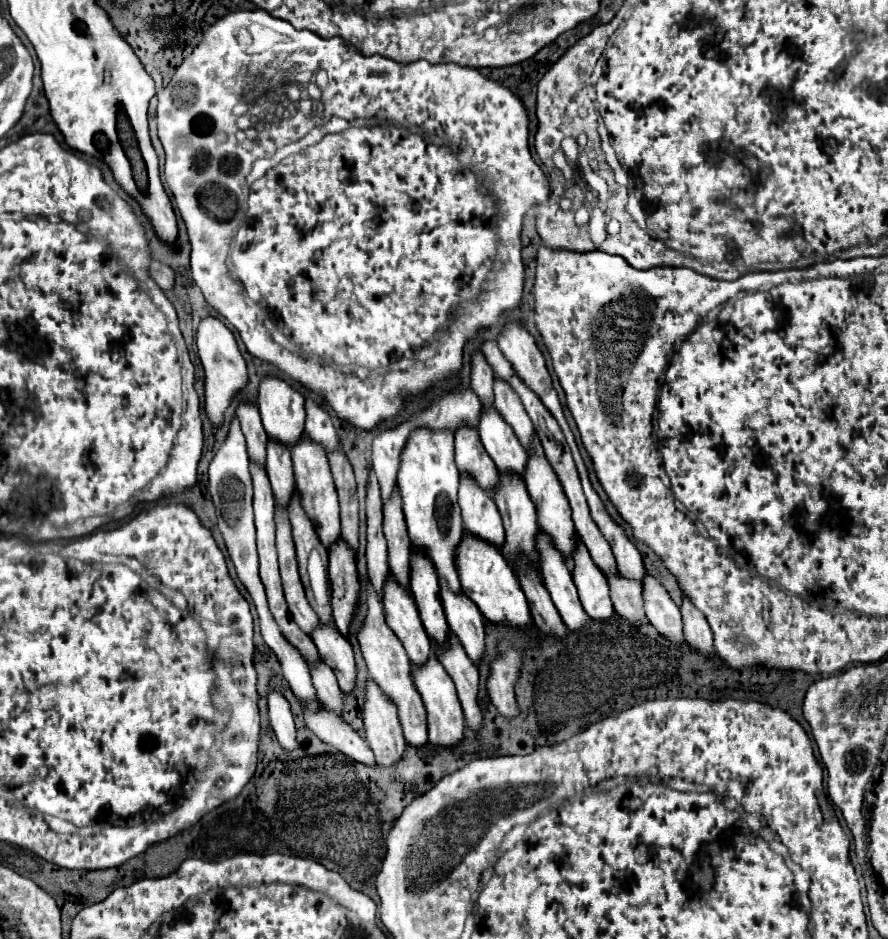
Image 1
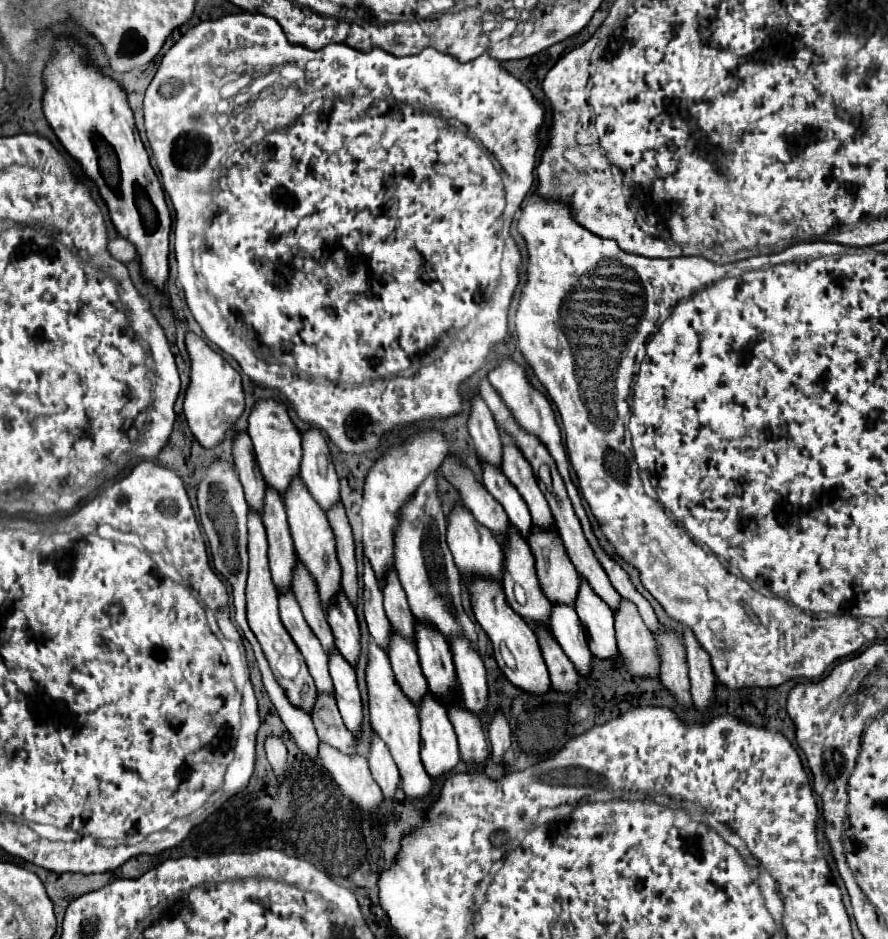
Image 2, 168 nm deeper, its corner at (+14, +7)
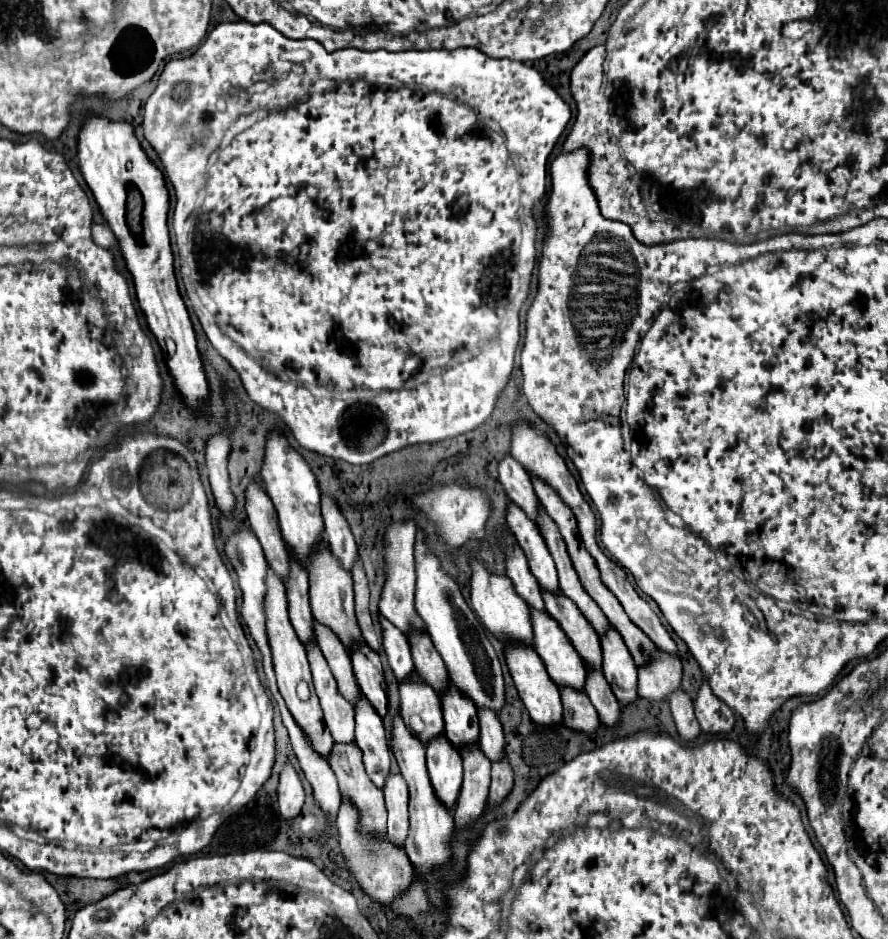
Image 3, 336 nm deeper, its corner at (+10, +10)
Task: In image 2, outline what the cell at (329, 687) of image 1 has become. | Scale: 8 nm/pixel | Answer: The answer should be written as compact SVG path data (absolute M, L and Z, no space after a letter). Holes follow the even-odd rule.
M318 693L312 721L320 741L330 743L344 753L354 753L354 735L346 729L332 693Z

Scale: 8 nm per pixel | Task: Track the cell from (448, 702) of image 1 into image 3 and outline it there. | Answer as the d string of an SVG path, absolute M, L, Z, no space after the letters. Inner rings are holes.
M446 736L428 742L426 748L428 776L438 800L452 812L462 786L462 758Z

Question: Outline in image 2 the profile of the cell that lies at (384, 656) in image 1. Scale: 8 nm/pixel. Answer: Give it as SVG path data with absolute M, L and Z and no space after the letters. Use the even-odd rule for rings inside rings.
M370 637L368 639L368 665L366 665L366 685L368 685L368 705L370 705L370 723L372 729L384 739L388 745L402 777L402 789L408 797L426 797L432 791L430 775L424 771L420 761L420 721L418 709L414 703L402 693L396 683L388 653Z

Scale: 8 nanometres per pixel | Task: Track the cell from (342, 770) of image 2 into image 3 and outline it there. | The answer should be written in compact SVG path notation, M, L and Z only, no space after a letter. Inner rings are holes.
M342 802L340 812L338 812L338 834L340 834L340 850L342 856L346 858L346 870L350 870L350 876L358 882L358 886L362 888L362 892L366 892L366 896L370 896L374 902L382 904L382 906L390 906L394 902L394 898L402 896L406 888L410 888L412 882L412 866L410 860L404 852L404 848L400 850L400 846L390 844L388 840L376 840L374 836L366 836L360 834L358 828L358 810L354 810L354 806Z

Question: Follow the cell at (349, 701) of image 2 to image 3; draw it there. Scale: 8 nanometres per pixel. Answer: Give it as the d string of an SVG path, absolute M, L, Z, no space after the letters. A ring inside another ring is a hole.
M362 696L354 708L356 712L356 744L362 748L362 762L370 780L384 788L386 776L390 774L390 742L384 724L372 704Z

